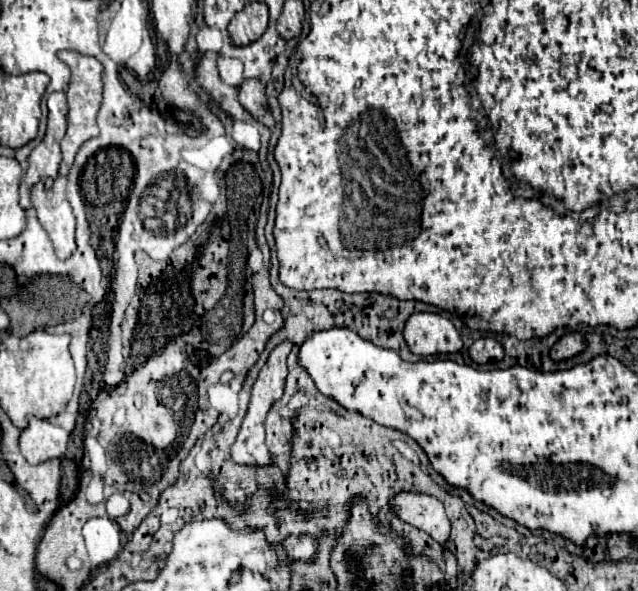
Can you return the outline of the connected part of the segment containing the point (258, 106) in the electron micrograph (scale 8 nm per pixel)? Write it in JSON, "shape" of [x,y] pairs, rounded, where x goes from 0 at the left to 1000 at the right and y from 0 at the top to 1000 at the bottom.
{"shape":[[[387,134],[375,144],[375,174],[397,195],[400,205],[412,208],[422,218],[431,212],[415,168],[415,144],[406,134]]]}

